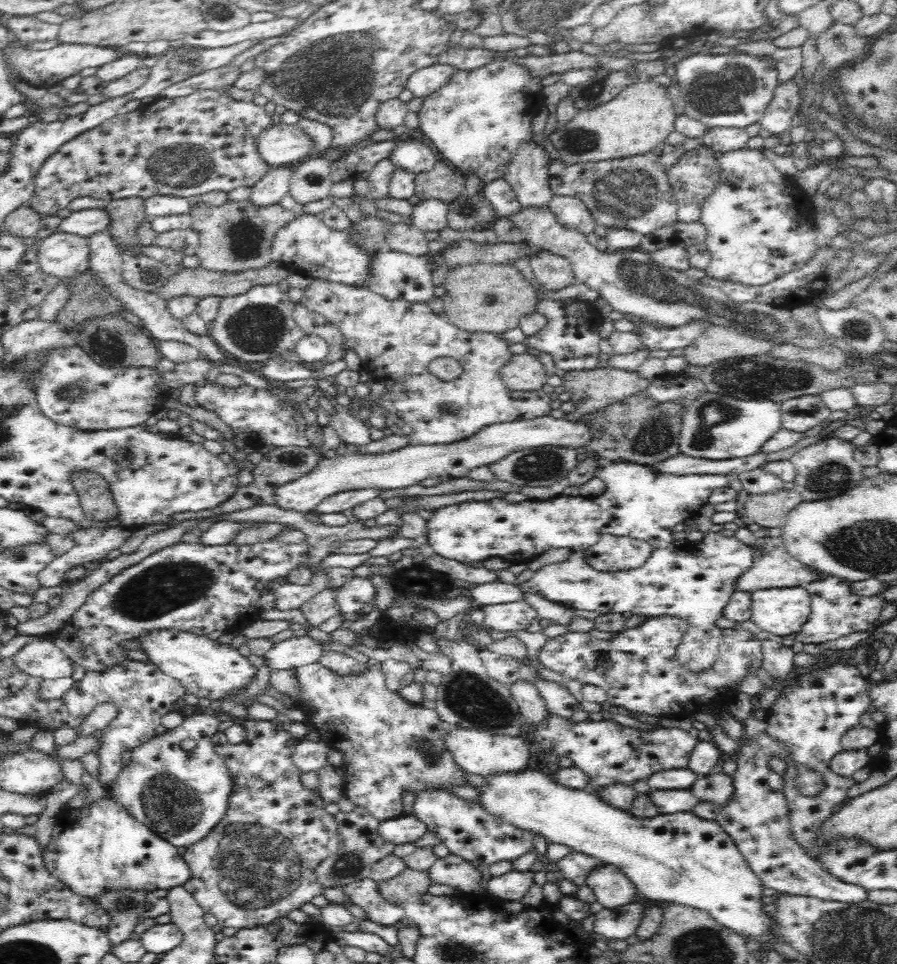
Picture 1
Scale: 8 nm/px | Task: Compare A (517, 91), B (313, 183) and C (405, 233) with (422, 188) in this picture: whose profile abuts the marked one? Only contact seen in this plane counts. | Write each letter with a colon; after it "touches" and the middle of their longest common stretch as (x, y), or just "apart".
A: touches (454, 167)
B: apart
C: apart

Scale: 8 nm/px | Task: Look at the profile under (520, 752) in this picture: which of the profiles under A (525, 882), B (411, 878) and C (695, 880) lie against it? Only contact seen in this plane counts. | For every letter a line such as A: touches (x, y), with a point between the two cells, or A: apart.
A: apart
B: apart
C: touches (507, 773)

